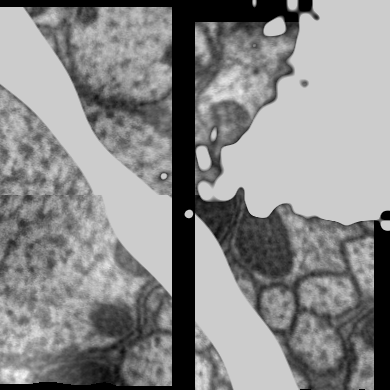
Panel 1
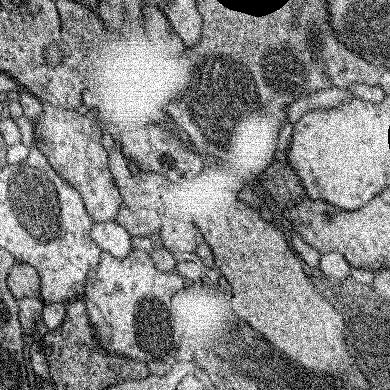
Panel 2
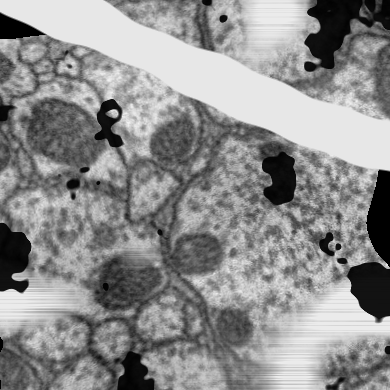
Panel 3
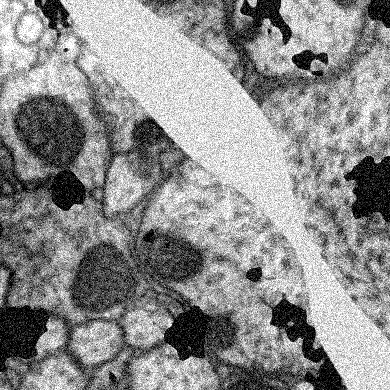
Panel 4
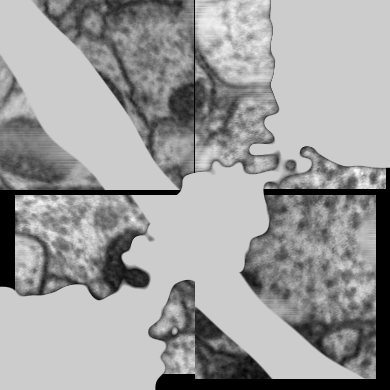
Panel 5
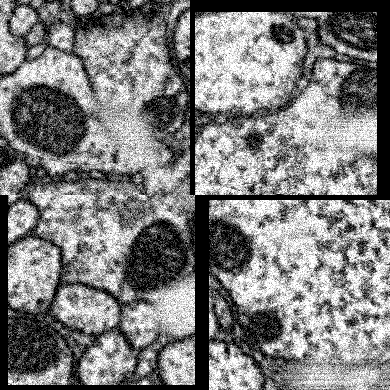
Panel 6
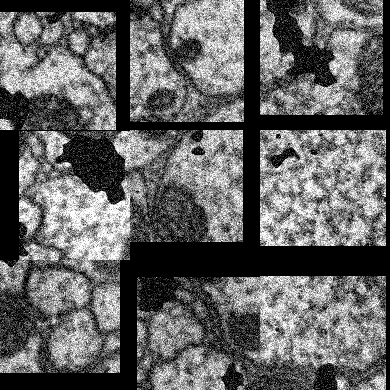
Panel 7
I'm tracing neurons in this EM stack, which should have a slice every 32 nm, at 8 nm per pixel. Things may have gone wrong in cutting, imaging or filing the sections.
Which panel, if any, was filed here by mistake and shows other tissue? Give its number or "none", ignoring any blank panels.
2

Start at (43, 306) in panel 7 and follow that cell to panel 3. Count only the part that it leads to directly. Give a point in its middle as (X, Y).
(49, 335)

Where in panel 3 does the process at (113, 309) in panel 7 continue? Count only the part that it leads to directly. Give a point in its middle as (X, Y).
(112, 337)

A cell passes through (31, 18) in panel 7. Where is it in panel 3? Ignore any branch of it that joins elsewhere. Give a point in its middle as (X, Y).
(34, 51)

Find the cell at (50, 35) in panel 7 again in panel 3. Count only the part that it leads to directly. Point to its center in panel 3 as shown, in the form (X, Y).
(44, 67)

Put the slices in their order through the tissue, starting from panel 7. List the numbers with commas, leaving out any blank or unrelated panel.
7, 1, 4, 6, 5, 3

